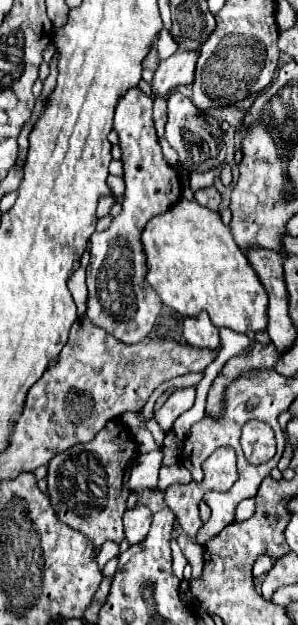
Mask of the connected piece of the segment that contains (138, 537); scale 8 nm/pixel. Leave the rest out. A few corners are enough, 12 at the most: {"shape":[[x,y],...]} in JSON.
{"shape":[[135,506],[123,516],[127,542],[145,540],[151,510]]}

